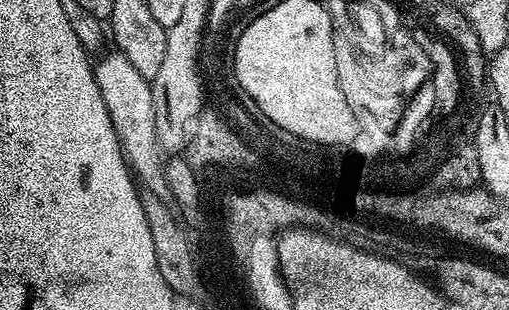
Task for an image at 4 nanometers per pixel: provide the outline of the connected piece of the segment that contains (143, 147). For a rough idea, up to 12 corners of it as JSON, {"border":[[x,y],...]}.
{"border":[[105,52],[93,75],[130,171],[171,199],[150,79]]}

